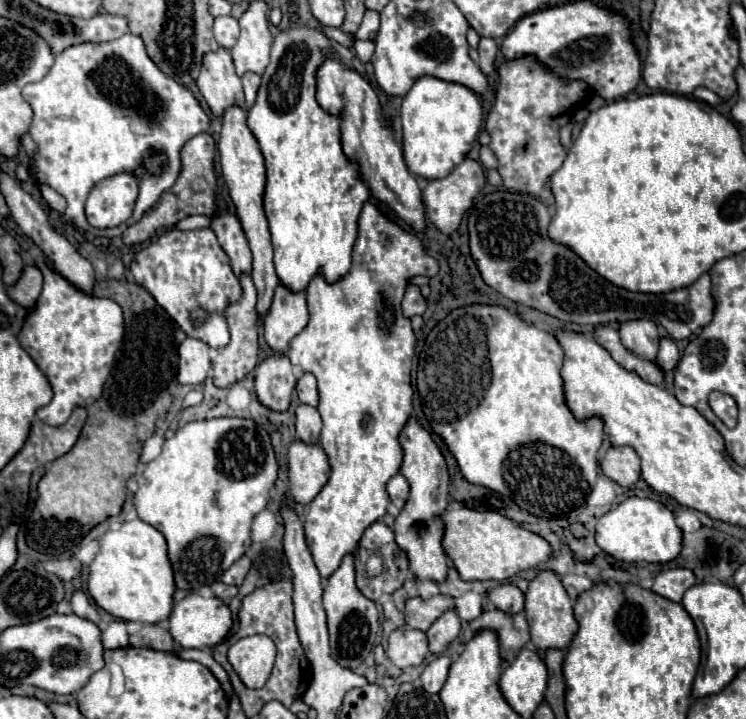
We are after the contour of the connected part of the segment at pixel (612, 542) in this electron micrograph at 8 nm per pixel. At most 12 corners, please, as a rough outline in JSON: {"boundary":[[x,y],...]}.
{"boundary":[[628,497],[600,517],[598,547],[618,561],[668,563],[682,531],[672,511]]}

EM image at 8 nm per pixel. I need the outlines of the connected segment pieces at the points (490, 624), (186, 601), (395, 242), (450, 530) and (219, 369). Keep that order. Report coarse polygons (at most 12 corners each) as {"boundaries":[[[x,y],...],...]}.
{"boundaries":[[[484,611],[470,623],[498,635],[500,657],[512,663],[530,641],[524,613]],[[216,597],[174,603],[168,631],[178,647],[224,641],[232,613]],[[366,201],[348,277],[314,277],[288,359],[318,379],[322,579],[390,505],[422,241]],[[450,503],[444,551],[466,581],[506,581],[552,557],[500,513]],[[240,275],[242,299],[222,317],[230,343],[212,359],[224,389],[258,365],[256,287]]]}

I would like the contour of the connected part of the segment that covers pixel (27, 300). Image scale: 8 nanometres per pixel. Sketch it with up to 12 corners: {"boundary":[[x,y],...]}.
{"boundary":[[24,267],[14,287],[6,287],[12,301],[32,307],[42,289],[38,267]]}

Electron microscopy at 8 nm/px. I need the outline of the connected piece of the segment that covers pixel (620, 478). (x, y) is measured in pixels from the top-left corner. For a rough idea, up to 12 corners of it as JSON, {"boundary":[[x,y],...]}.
{"boundary":[[610,447],[602,473],[622,487],[640,479],[640,457],[632,447]]}

